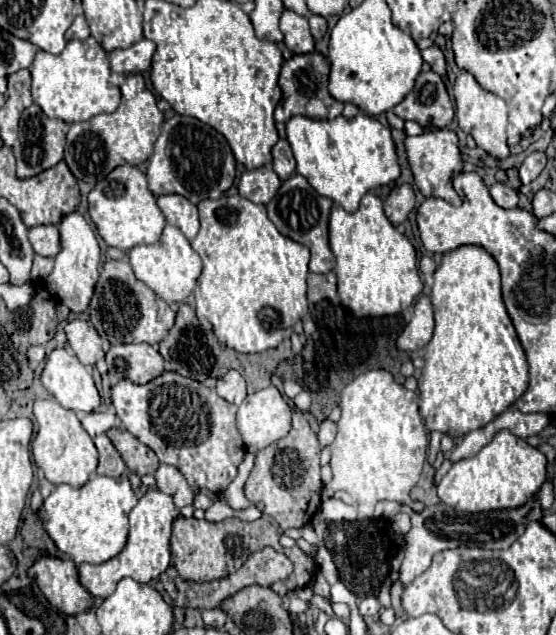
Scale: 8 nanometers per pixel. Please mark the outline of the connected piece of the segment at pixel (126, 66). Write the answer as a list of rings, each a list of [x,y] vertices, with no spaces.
[[[140,39],[138,43],[126,47],[126,49],[116,49],[108,53],[110,59],[110,69],[120,75],[128,73],[142,73],[150,67],[154,53],[154,43],[148,39]]]

